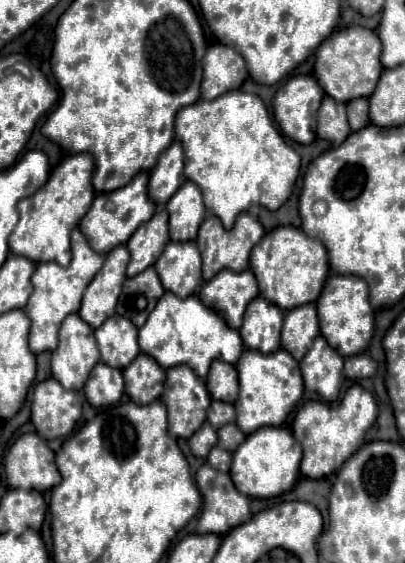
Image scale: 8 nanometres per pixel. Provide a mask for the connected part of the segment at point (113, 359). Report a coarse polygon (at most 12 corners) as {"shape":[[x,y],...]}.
{"shape":[[121,315],[95,329],[101,361],[125,369],[137,355],[137,327]]}

